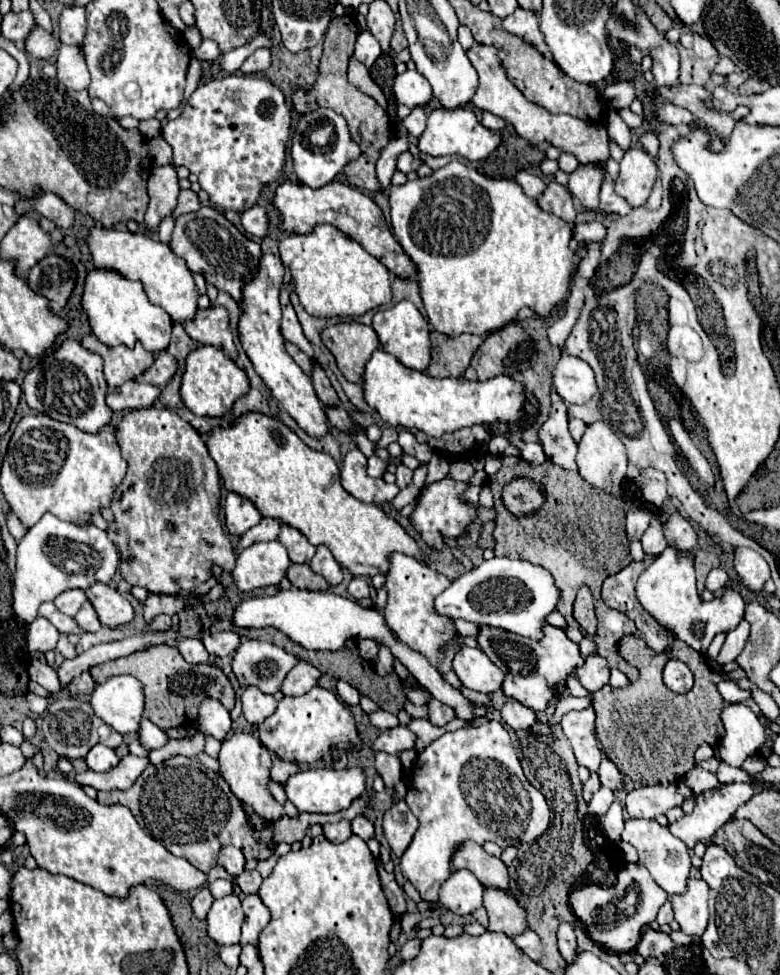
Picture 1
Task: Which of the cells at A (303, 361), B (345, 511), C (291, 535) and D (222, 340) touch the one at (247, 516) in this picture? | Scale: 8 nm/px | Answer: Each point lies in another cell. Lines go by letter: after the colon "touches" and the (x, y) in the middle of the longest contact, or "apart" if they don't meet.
A: apart
B: touches (248, 499)
C: apart
D: apart

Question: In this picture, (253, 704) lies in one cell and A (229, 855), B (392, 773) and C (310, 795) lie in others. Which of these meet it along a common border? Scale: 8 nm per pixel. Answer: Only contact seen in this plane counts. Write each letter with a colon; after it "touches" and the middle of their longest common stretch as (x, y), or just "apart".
A: apart
B: apart
C: apart

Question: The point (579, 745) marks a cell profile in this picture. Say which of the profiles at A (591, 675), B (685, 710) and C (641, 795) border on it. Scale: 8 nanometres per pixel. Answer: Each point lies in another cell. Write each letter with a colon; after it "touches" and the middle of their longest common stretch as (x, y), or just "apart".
A: apart
B: touches (595, 731)
C: apart

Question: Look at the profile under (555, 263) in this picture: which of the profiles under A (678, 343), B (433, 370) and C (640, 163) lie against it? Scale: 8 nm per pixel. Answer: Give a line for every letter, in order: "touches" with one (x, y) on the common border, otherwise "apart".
A: apart
B: touches (457, 335)
C: apart

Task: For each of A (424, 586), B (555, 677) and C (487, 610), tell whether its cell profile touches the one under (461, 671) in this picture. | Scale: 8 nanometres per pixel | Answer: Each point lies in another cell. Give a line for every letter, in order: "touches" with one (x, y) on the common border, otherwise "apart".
A: touches (453, 658)
B: touches (493, 663)
C: apart

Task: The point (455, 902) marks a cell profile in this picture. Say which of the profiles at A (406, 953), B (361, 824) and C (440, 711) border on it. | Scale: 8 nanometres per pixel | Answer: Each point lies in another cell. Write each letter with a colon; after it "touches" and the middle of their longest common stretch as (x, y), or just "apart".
A: apart
B: apart
C: apart

